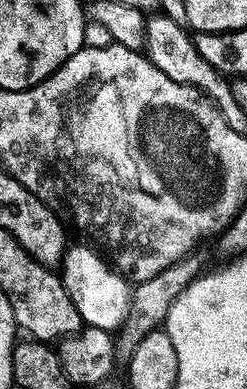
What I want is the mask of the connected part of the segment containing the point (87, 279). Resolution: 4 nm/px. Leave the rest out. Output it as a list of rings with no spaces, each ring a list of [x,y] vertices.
[[[71,244],[63,256],[60,276],[76,311],[80,311],[83,322],[89,328],[117,331],[122,328],[126,316],[130,314],[132,285],[109,260],[106,262],[97,253],[97,248],[94,249],[89,249],[86,245]]]

